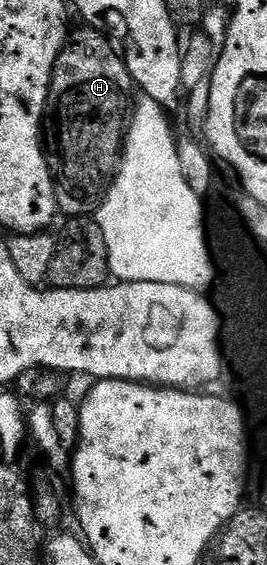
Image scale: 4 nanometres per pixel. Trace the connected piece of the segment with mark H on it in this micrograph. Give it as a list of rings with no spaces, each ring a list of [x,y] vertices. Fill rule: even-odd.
[[[83,26],[87,28],[79,28],[68,35],[67,40],[63,43],[61,54],[55,63],[55,69],[51,75],[51,89],[47,95],[47,111],[45,113],[45,151],[48,155],[47,164],[51,167],[51,174],[55,178],[58,188],[57,204],[60,209],[63,208],[68,212],[71,218],[87,218],[98,213],[99,208],[103,205],[103,201],[107,199],[108,192],[111,191],[111,185],[114,184],[116,176],[119,175],[119,165],[123,162],[123,149],[127,133],[129,131],[129,113],[132,111],[133,105],[137,100],[137,89],[135,81],[132,80],[129,70],[127,69],[127,61],[121,55],[118,47],[114,48],[101,33],[95,29],[95,26]]]

